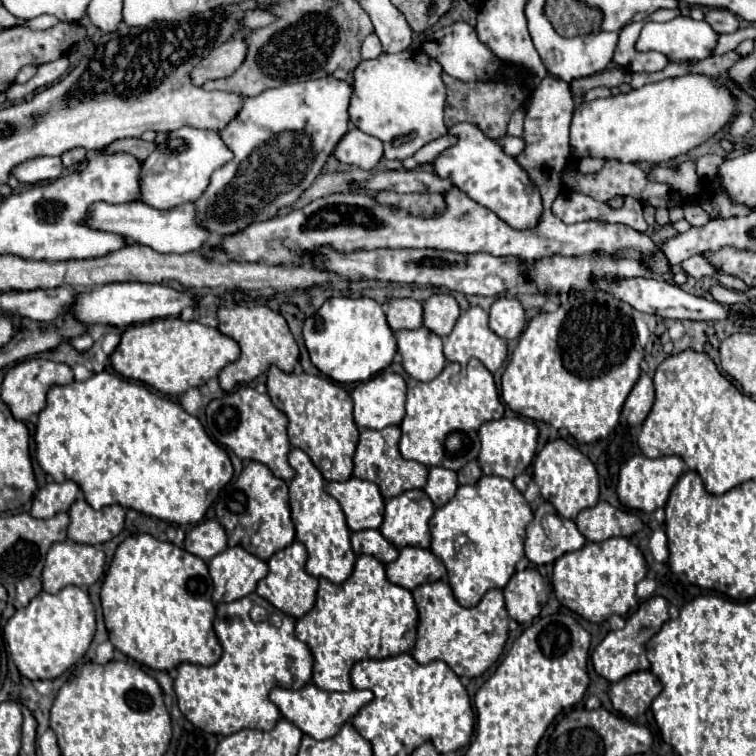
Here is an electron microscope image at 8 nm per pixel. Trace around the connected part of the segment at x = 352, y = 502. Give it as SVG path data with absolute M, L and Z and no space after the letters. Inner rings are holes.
M350 477L348 481L326 483L326 491L340 503L346 515L346 523L352 531L380 527L384 513L384 499L376 483Z

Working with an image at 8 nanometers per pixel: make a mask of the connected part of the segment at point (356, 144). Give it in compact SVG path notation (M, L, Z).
M354 127L336 145L334 155L342 163L356 165L364 171L370 171L382 159L382 143L376 137L370 137Z

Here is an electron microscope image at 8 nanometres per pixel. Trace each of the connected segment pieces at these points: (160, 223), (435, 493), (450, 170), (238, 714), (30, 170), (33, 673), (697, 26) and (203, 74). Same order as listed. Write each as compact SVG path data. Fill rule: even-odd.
M134 201L128 205L108 205L108 203L96 203L90 207L90 219L88 225L100 231L110 231L126 237L128 241L142 243L146 247L152 247L158 253L188 253L196 251L202 241L210 237L202 225L198 225L198 217L194 213L194 203L178 205L174 209L154 209L142 201Z
M430 467L428 469L428 483L424 487L426 495L432 499L434 507L442 507L446 505L454 493L458 489L458 481L456 481L456 473L444 467Z
M458 123L449 128L449 134L458 138L456 145L442 151L436 161L436 173L444 179L450 179L458 189L468 193L482 207L492 209L500 219L504 219L514 229L534 229L538 221L542 221L542 197L538 187L530 177L526 177L526 169L522 169L516 157L510 157L496 139L486 137L472 123Z
M256 593L232 603L218 603L214 631L224 653L214 667L192 663L182 663L178 667L174 691L182 715L194 727L212 735L232 735L240 729L270 731L280 719L278 707L268 699L270 689L300 689L312 679L314 659L308 645L296 639L294 625L294 617L278 611ZM254 605L266 609L266 619L260 623L250 619L250 609Z
M36 157L24 161L22 165L16 165L12 175L20 183L30 183L30 185L40 181L52 181L62 175L62 161L60 157Z
M68 585L58 593L38 593L26 607L18 609L4 625L4 637L8 641L12 661L20 675L28 679L56 679L68 667L82 659L96 631L94 607L76 585Z
M676 17L666 23L654 23L648 21L640 33L640 39L636 43L638 51L658 51L666 55L670 61L686 61L686 59L706 59L710 57L718 35L712 31L712 27L706 21L694 21L692 17Z
M240 35L228 39L220 47L212 49L208 57L204 57L192 71L190 79L192 85L202 87L208 79L222 79L232 75L246 57L246 43Z

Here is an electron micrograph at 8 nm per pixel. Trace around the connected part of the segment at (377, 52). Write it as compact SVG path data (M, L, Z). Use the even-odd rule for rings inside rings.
M372 33L362 43L362 57L364 59L374 59L374 57L380 57L380 55L382 55L382 45L380 45L378 37Z

